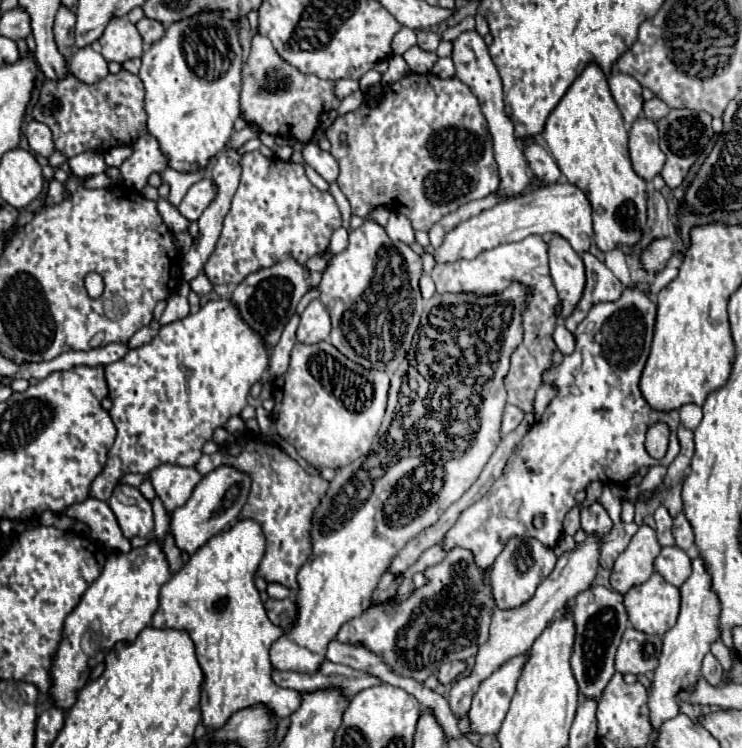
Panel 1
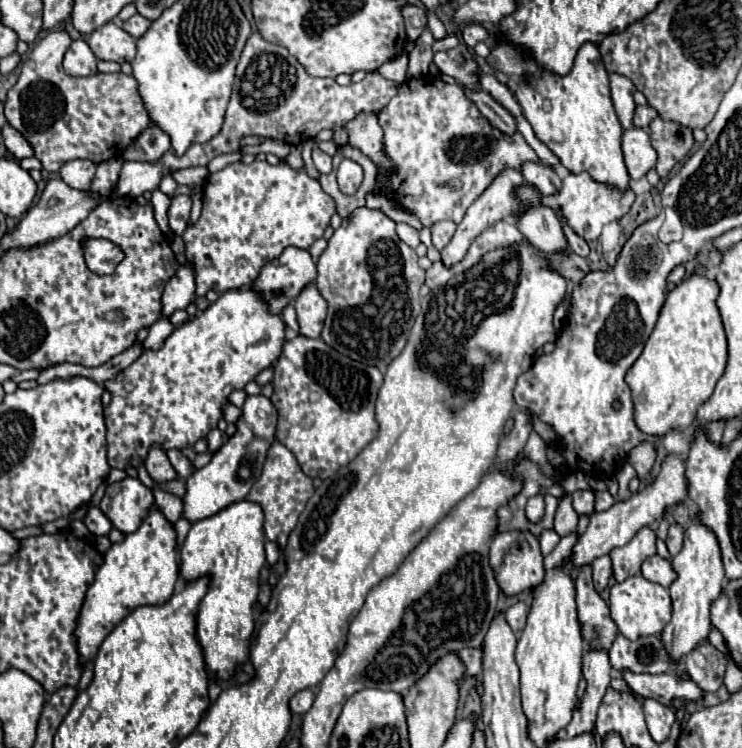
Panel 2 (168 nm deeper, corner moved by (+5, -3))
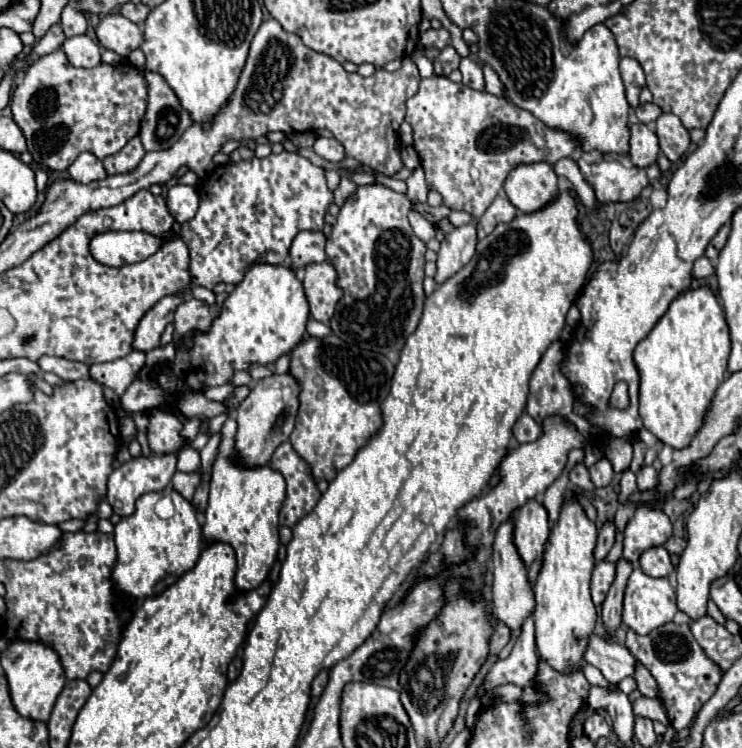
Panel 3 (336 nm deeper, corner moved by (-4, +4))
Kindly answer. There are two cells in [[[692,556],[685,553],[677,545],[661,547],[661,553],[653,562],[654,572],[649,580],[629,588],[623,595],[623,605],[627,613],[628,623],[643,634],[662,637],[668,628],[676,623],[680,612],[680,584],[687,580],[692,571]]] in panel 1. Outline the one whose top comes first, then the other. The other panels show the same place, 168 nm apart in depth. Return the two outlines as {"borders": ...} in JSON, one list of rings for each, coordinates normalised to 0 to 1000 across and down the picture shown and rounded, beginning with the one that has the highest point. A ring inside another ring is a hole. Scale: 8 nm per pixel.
{"borders":[[[[912,729],[891,731],[891,739],[880,751],[881,763],[910,785],[916,785],[933,763],[933,743]]],[[[884,763],[875,775],[848,786],[840,801],[846,833],[867,848],[892,852],[916,818],[915,785],[899,779]]]]}

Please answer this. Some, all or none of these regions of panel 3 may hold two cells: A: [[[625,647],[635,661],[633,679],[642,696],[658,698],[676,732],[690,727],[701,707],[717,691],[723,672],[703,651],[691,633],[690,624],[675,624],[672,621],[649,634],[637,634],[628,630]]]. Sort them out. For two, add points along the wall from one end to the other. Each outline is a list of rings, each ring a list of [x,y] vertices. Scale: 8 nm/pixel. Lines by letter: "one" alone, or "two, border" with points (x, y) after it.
A: two, border (636, 661), (638, 660), (655, 680), (658, 697)

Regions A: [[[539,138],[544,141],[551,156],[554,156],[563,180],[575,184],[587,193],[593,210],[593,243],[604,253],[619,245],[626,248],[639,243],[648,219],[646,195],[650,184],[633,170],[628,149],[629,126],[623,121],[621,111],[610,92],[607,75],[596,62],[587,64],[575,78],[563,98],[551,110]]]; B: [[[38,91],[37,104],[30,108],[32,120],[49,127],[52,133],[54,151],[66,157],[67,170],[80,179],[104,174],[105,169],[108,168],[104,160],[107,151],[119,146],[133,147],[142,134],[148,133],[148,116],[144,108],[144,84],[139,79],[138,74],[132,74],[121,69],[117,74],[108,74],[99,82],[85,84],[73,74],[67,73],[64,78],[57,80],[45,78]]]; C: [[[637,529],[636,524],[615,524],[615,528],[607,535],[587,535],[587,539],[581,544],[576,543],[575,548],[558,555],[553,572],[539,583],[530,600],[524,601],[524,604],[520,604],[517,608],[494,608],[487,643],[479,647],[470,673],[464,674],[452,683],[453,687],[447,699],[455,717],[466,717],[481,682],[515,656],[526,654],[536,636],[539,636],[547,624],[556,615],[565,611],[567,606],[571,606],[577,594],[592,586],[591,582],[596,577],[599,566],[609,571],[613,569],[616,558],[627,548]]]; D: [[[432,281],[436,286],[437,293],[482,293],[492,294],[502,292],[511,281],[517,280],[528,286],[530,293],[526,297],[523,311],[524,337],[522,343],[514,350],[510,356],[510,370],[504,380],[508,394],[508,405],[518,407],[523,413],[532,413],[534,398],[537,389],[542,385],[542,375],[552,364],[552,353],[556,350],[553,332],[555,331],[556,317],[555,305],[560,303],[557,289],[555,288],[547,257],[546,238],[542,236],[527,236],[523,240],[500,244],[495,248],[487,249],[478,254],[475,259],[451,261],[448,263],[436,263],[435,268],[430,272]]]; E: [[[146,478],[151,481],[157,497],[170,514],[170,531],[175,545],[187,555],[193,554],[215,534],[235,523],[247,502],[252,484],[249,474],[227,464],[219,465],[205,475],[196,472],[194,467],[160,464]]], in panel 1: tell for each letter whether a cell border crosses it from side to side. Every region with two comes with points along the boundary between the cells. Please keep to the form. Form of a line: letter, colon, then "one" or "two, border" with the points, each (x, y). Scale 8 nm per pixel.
A: one
B: two, border (103, 155), (99, 151), (87, 149), (75, 154), (67, 162)
C: two, border (604, 536), (599, 546), (598, 562), (600, 565)
D: one
E: two, border (202, 475), (192, 488), (190, 496), (170, 514)

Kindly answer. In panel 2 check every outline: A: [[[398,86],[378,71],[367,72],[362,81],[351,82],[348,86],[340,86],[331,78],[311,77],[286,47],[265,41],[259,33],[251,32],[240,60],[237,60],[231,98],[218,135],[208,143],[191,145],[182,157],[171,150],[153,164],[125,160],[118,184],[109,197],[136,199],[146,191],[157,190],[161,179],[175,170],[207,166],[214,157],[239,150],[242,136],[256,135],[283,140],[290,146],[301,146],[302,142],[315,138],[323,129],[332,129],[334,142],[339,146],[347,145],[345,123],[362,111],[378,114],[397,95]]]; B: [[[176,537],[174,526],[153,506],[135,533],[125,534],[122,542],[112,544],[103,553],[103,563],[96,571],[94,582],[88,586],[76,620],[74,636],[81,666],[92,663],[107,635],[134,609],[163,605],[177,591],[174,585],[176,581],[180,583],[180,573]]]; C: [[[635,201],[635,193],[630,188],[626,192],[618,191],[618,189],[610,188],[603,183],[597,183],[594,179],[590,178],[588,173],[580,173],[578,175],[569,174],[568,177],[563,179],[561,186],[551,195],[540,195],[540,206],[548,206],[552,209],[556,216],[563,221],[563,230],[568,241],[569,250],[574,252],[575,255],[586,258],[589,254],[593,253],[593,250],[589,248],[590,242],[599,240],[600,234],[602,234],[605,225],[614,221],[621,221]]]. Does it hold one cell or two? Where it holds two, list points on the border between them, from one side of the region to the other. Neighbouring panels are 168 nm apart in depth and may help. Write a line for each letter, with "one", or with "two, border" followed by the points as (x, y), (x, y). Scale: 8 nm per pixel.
A: one
B: one
C: two, border (563, 223), (569, 226), (588, 244)

